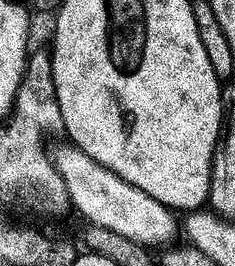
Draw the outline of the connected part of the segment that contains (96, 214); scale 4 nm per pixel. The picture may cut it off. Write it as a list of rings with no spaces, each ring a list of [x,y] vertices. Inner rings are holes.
[[[65,144],[58,147],[56,154],[54,152],[54,163],[69,189],[75,213],[80,213],[88,221],[86,223],[109,229],[147,248],[165,247],[180,232],[180,224],[173,219],[176,218],[173,211],[86,156],[86,152],[77,146]]]

